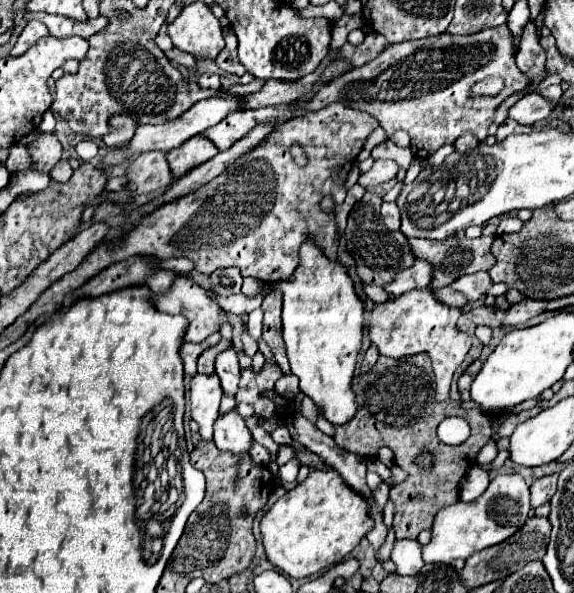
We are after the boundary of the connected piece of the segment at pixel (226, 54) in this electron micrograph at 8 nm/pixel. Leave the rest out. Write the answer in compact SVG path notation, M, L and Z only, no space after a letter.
M229 26L223 28L223 34L225 34L227 46L219 52L219 56L215 58L215 62L217 62L217 66L223 72L231 72L231 74L241 76L245 72L245 68L243 68L243 64L237 58L237 36L235 36L235 32Z

